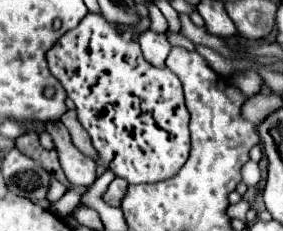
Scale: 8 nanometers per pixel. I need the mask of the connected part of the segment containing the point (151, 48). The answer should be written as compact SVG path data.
M151 30L141 32L139 38L139 46L143 50L143 56L147 62L151 62L153 66L157 66L157 62L163 62L171 50L171 44L167 40L165 34L155 34Z

